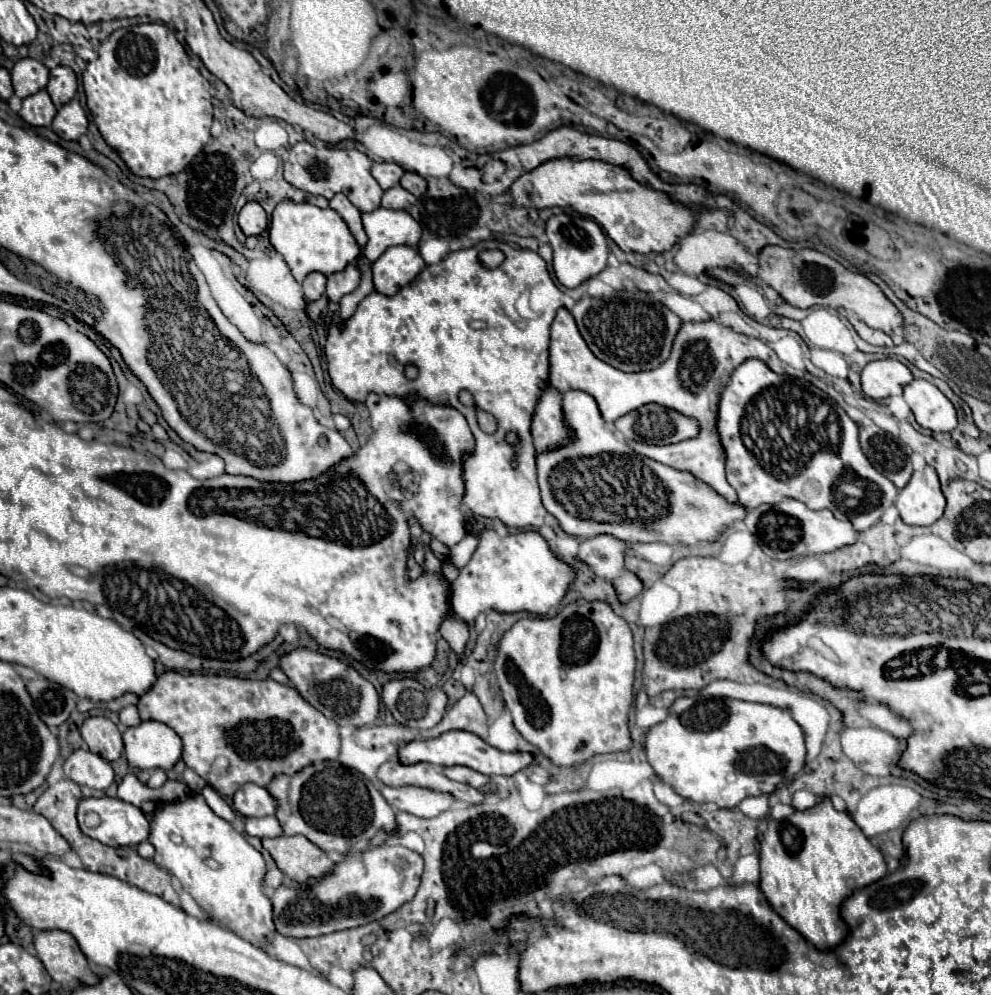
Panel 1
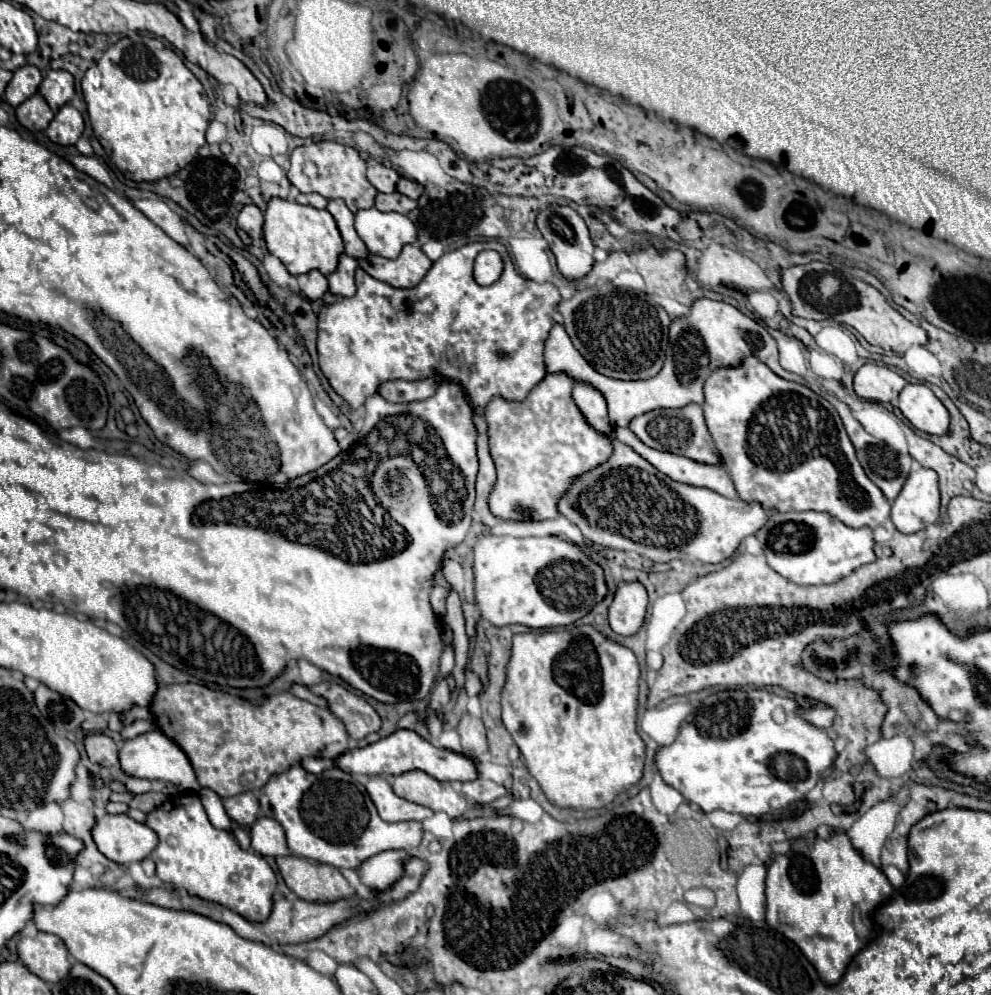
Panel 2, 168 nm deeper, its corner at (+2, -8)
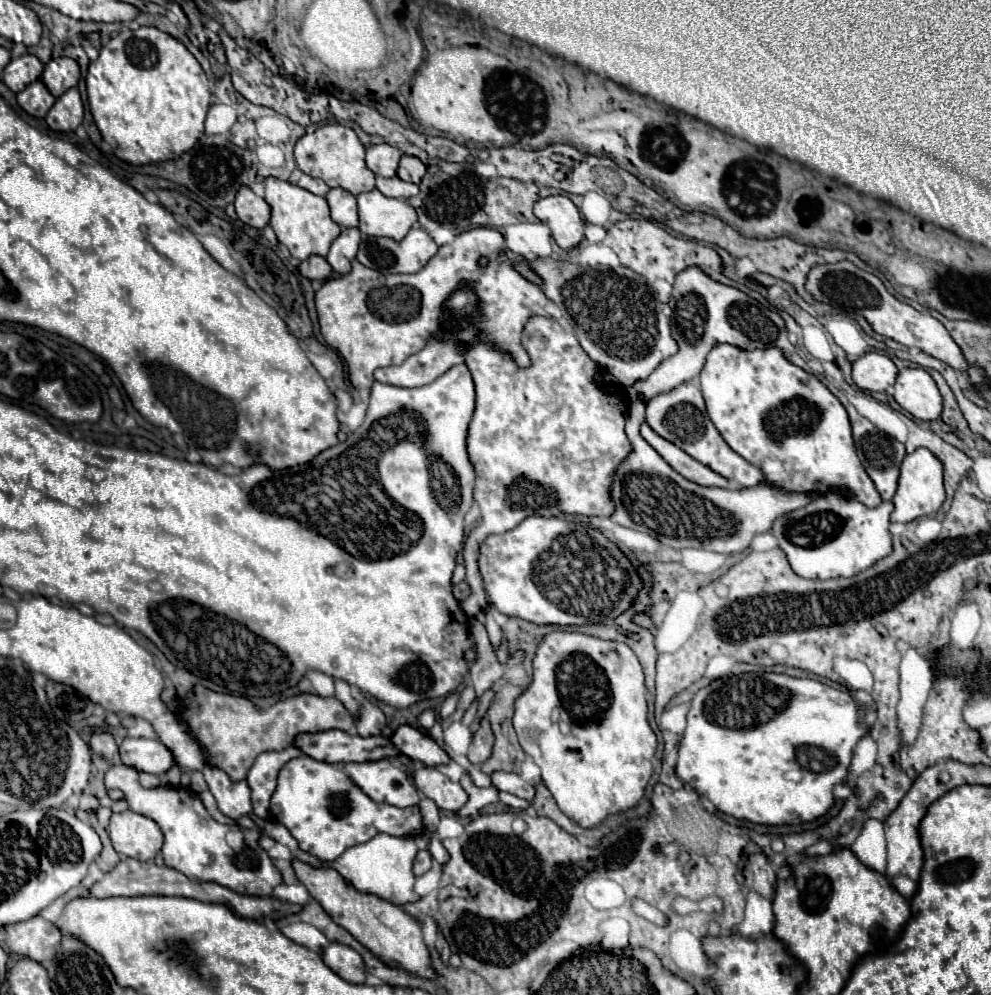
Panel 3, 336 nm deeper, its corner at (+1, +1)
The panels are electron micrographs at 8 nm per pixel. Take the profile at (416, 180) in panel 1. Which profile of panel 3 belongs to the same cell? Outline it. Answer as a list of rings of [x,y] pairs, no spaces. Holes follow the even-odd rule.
[[[402,155],[400,167],[398,167],[398,177],[400,177],[402,181],[410,181],[410,183],[414,183],[414,185],[420,185],[424,173],[426,173],[426,167],[422,165],[420,159]]]

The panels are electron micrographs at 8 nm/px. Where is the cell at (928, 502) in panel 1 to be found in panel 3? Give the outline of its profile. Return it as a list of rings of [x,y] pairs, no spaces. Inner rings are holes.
[[[916,449],[914,453],[906,455],[900,467],[900,481],[898,481],[898,491],[894,495],[894,511],[890,515],[892,521],[908,523],[914,521],[916,517],[936,513],[942,503],[944,503],[944,485],[942,485],[942,463],[928,451],[928,449]]]

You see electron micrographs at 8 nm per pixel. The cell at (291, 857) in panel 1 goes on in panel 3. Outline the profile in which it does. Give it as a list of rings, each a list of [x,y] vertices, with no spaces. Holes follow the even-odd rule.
[[[292,859],[292,867],[296,871],[296,877],[298,881],[308,889],[308,893],[324,907],[324,911],[338,923],[342,925],[346,931],[350,931],[364,947],[368,947],[374,955],[378,955],[382,961],[386,963],[394,963],[418,977],[434,977],[434,971],[430,967],[430,955],[428,955],[428,949],[424,945],[424,939],[422,939],[422,927],[418,925],[416,919],[412,919],[402,907],[386,901],[386,899],[380,899],[378,895],[372,895],[372,893],[360,893],[356,891],[356,887],[352,883],[346,883],[346,879],[334,869],[334,867],[312,867],[300,859]]]

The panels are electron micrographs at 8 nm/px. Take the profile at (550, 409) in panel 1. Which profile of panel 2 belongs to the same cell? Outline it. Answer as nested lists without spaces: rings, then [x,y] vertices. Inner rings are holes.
[[[547,374],[541,384],[537,384],[531,394],[517,402],[517,400],[505,400],[501,396],[493,396],[489,404],[485,406],[485,420],[487,420],[487,438],[489,438],[489,452],[497,468],[497,482],[493,486],[493,492],[489,492],[489,510],[493,516],[501,520],[547,520],[561,516],[557,510],[557,504],[561,496],[571,488],[573,480],[593,468],[597,464],[603,464],[613,454],[613,438],[615,428],[611,428],[611,434],[597,432],[581,414],[577,408],[571,390],[575,380],[565,374]]]

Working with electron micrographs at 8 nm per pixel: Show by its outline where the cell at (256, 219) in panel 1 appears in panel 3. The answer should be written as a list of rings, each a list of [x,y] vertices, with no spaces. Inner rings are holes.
[[[240,187],[234,205],[236,205],[238,219],[244,225],[250,225],[254,229],[264,229],[268,225],[270,207],[268,207],[268,203],[262,197],[254,195],[250,187]]]

